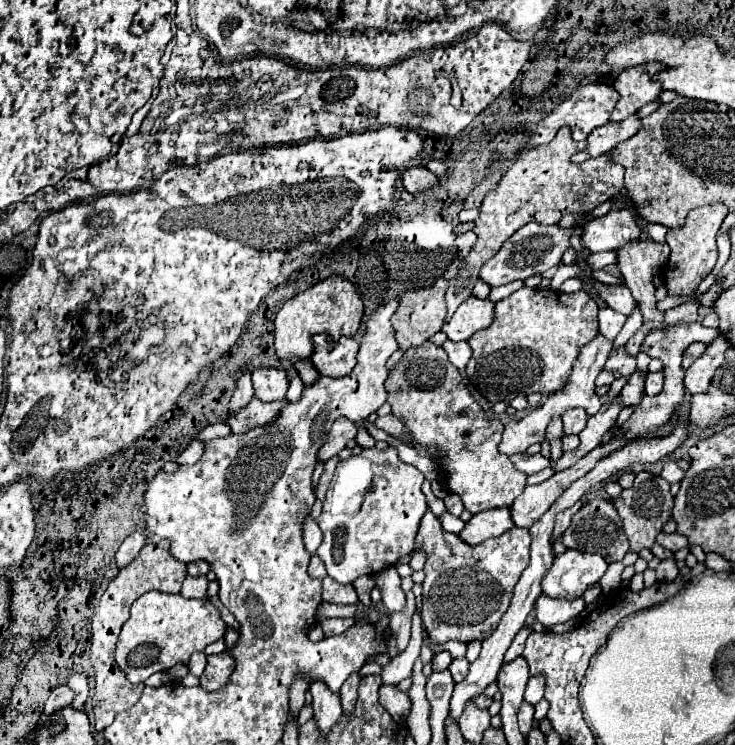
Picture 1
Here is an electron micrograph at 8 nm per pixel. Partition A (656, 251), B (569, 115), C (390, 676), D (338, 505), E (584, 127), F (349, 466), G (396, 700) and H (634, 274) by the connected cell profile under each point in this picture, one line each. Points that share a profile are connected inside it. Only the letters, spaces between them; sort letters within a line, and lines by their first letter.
A H
B E
C
D F
G

